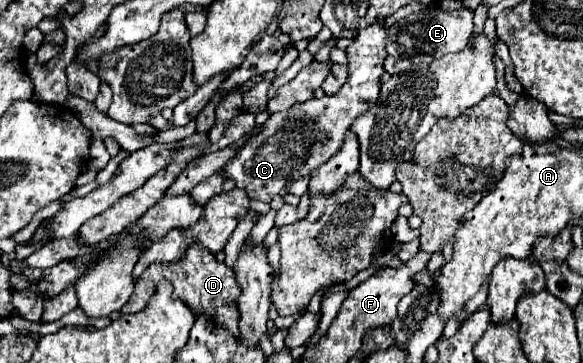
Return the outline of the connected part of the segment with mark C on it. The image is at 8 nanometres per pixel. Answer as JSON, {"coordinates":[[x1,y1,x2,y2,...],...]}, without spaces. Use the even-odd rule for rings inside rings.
{"coordinates":[[379,20,361,30,351,46,347,46,347,60,349,60,349,78,341,86,341,90,333,96,311,98,293,106,287,112,279,112,269,116,263,124,261,132,253,136,251,144,257,148,249,148,249,140,231,156,231,162,223,166,227,178,235,178,237,186,247,192,251,200,271,202,273,196,281,192,281,188,289,180,299,180,329,158,333,158,341,146,351,122,359,118,359,114,371,110,379,98,381,90,381,76,385,74,383,62,387,58,387,38,389,28]]}

